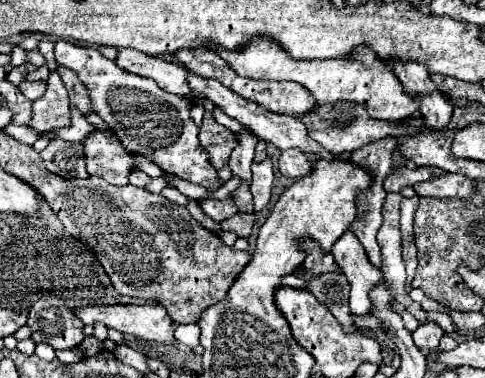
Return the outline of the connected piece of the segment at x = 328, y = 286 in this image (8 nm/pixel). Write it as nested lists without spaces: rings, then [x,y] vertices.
[[[326,273],[312,281],[308,281],[308,291],[316,295],[320,303],[324,303],[332,315],[340,321],[346,333],[353,329],[352,314],[349,307],[350,285],[342,273]]]

